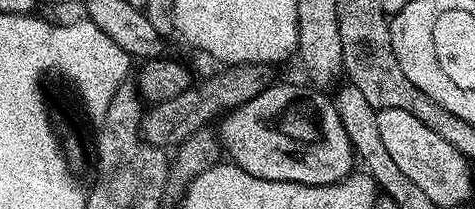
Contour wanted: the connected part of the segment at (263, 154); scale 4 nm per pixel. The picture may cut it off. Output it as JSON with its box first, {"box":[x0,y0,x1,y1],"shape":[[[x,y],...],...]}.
{"box":[219,85,355,186],"shape":[[[271,85],[259,96],[228,111],[220,119],[219,137],[224,153],[228,156],[230,154],[233,157],[230,159],[239,168],[243,168],[243,172],[263,180],[294,182],[304,186],[335,184],[354,173],[355,151],[347,132],[343,132],[343,120],[339,120],[335,112],[332,97],[324,98],[320,89],[305,86]]]}

